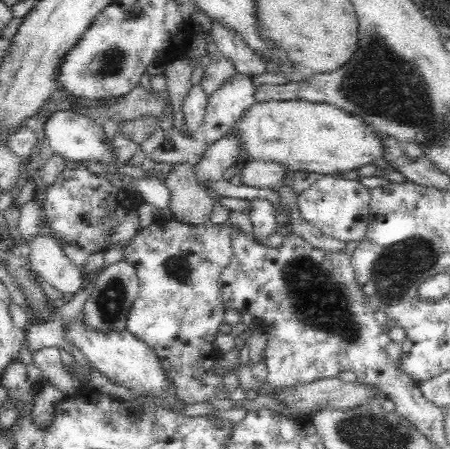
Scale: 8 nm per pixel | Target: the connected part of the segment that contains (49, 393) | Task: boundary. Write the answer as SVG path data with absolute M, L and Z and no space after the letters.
M44 379L39 387L31 404L31 418L35 427L48 431L48 426L55 418L56 406L68 396L64 395L61 389L53 387L47 379Z

